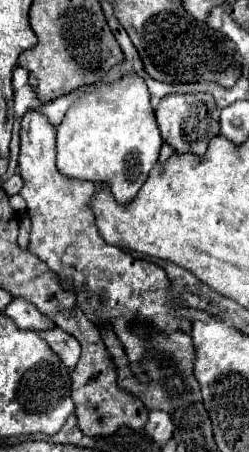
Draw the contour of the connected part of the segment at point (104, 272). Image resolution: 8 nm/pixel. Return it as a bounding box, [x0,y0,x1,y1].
[18,111,180,382]

